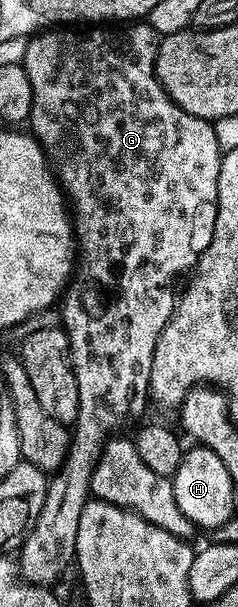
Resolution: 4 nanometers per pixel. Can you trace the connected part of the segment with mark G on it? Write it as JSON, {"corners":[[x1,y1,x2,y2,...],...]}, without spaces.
{"corners":[[136,21,131,25,92,25,87,29,44,29,31,36,26,45,23,67,30,79,32,90,32,113,30,116,31,134,40,142,40,148,48,157,48,166,56,176,60,190,66,196,70,208,72,226,78,248,78,266,62,295,58,310,62,320,62,330,68,335,68,350,72,352,72,368,78,381,78,417,74,430,70,435,68,455,60,470,49,478,46,489,46,501,42,505,42,513,38,513,38,521,34,529,18,548,18,566,20,574,28,583,52,585,52,582,63,573,75,560,76,541,78,539,78,517,82,509,90,502,90,484,92,474,104,451,104,445,117,434,119,427,128,427,144,411,144,405,150,401,150,369,154,365,154,349,158,345,158,337,162,329,172,319,178,302,177,292,172,292,176,278,185,271,191,272,200,258,201,251,210,245,210,237,214,237,214,221,218,213,218,173,222,150,218,137,215,136,213,124,207,119,199,119,186,109,182,109,168,96,166,89,156,76,156,49,158,34,147,21]]}

